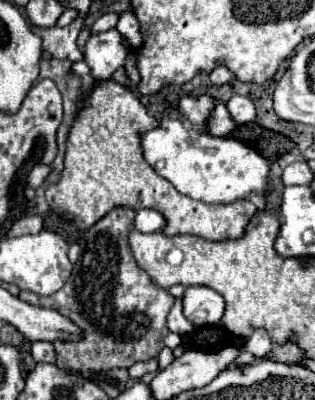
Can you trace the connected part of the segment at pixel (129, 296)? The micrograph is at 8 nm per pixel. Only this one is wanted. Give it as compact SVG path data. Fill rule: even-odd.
M115 207L111 213L107 213L101 221L97 221L91 229L83 233L83 241L81 241L83 251L77 263L73 265L73 271L67 283L63 285L63 289L59 289L57 293L49 297L35 297L29 291L19 293L21 301L35 305L35 299L37 299L39 307L47 307L47 309L61 313L63 317L71 319L83 331L81 341L53 341L55 355L57 355L55 365L63 371L69 371L69 373L95 371L97 373L97 371L109 371L117 367L129 369L137 361L149 361L157 357L159 351L165 347L163 339L169 333L165 323L167 323L167 315L175 299L169 295L167 289L153 285L149 275L137 267L133 253L129 249L129 243L127 243L127 229L133 225L133 215L135 215L133 209Z

